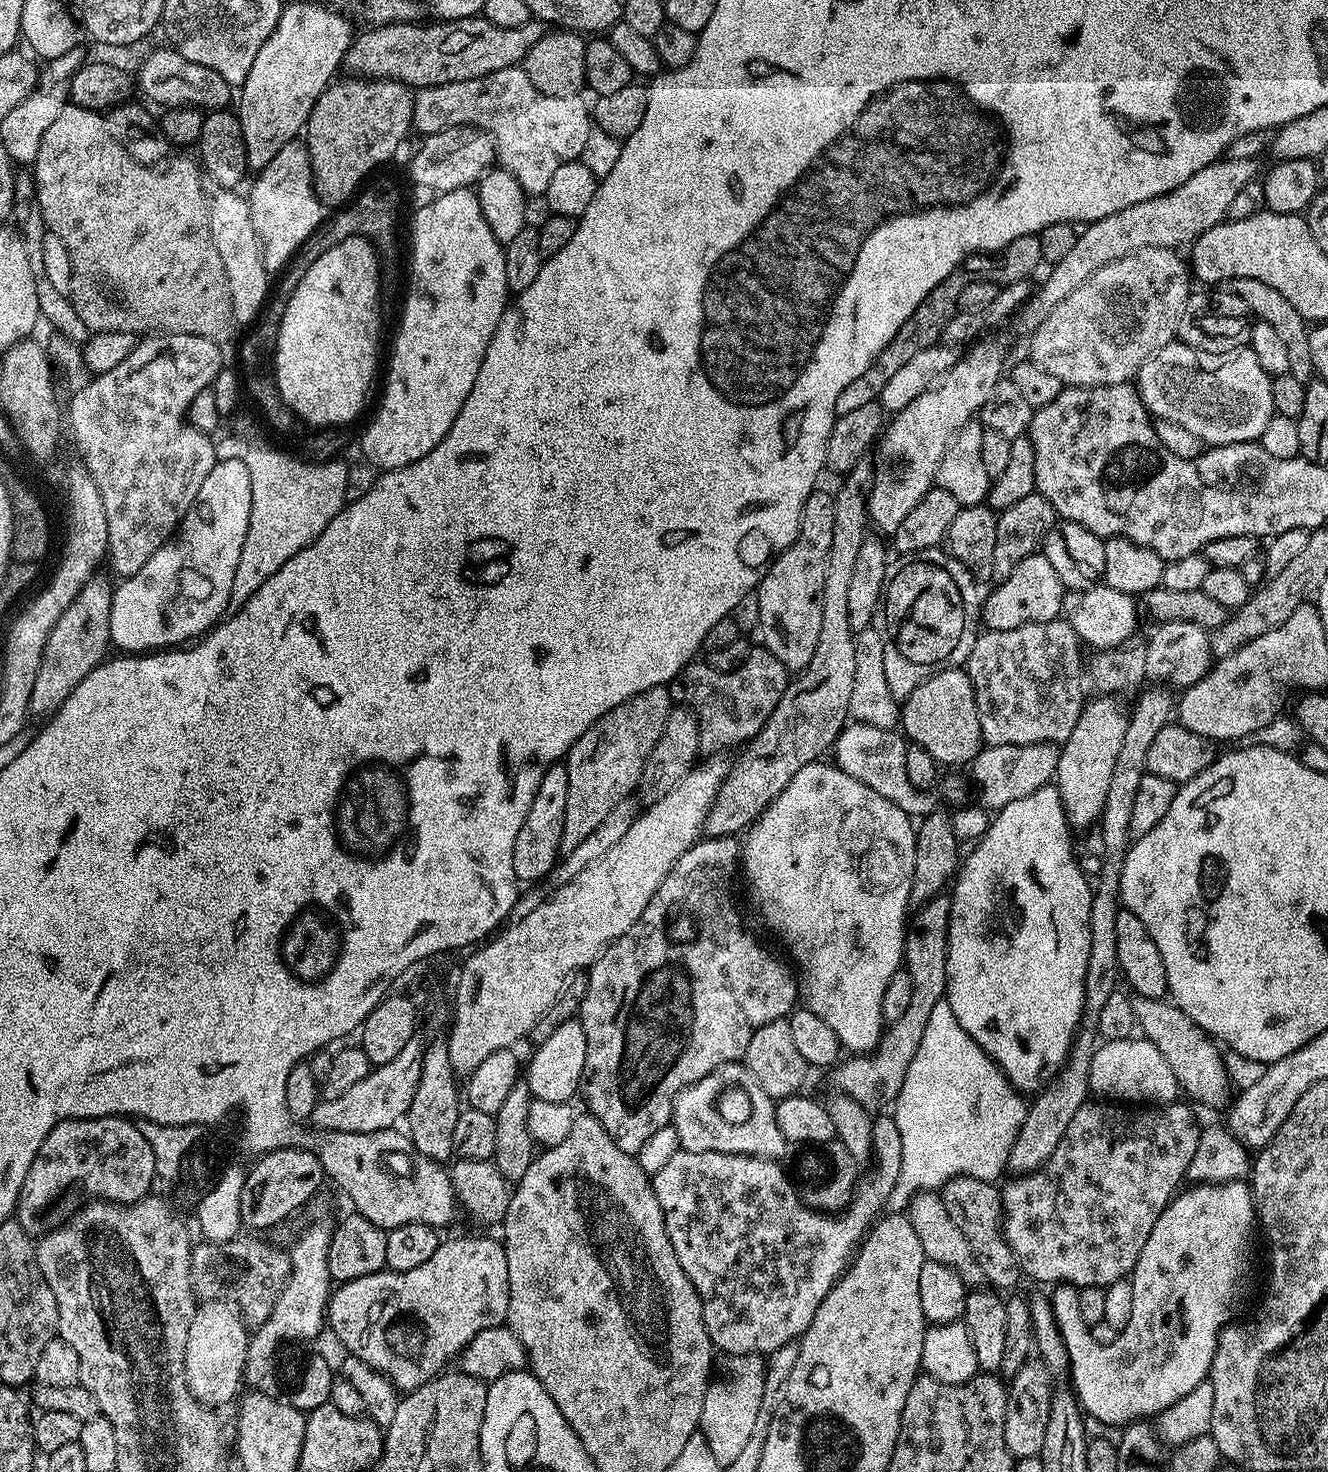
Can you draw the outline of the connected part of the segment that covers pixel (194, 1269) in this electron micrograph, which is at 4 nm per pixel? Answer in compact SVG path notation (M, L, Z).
M241 1234L224 1244L200 1242L192 1249L190 1274L197 1301L223 1300L237 1309L247 1327L255 1330L270 1318L270 1310L292 1273L288 1252L274 1248L256 1234Z

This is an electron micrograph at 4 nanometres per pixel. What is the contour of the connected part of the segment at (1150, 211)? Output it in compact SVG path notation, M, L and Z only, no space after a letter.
M1221 158L1210 166L1198 170L1191 178L1186 178L1182 186L1162 194L1158 198L1146 198L1146 202L1138 202L1135 206L1126 206L1126 210L1118 210L1118 214L1110 214L1110 218L1102 218L1087 225L1077 235L1074 250L1070 250L1067 258L1062 262L1051 265L1047 269L1048 277L1044 285L1029 297L1026 304L1019 311L1018 320L1028 334L1035 332L1036 327L1048 317L1050 310L1062 302L1062 298L1074 294L1090 274L1102 270L1110 262L1118 258L1126 258L1126 254L1137 252L1143 248L1170 248L1180 250L1191 245L1206 230L1216 224L1224 223L1230 202L1234 202L1242 186L1246 182L1257 179L1261 175L1262 167L1259 159Z

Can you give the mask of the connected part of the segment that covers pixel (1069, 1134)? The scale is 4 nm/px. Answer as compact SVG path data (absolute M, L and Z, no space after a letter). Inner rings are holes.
M1112 1102L1092 1103L1084 1103L1078 1110L1078 1114L1074 1114L1074 1118L1070 1118L1070 1126L1066 1126L1066 1134L1062 1138L1062 1142L1058 1142L1058 1150L1054 1150L1054 1154L1050 1154L1050 1158L1043 1166L1036 1172L1020 1174L1012 1178L1008 1185L1003 1185L1000 1193L1004 1203L1004 1219L1002 1221L1004 1237L1020 1264L1021 1273L1027 1279L1029 1276L1032 1280L1041 1280L1042 1283L1048 1284L1047 1286L1070 1284L1077 1290L1081 1288L1105 1289L1109 1284L1131 1277L1139 1254L1142 1253L1142 1248L1146 1245L1146 1240L1154 1229L1154 1222L1158 1222L1162 1210L1181 1187L1180 1180L1185 1179L1187 1167L1190 1166L1190 1160L1198 1148L1202 1124L1196 1121L1195 1114L1186 1105L1180 1104L1181 1102L1163 1106L1136 1107L1117 1106Z

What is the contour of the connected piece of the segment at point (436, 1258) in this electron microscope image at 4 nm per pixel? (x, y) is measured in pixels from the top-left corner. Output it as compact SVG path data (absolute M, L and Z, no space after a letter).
M456 1236L453 1240L441 1239L434 1255L415 1270L385 1270L343 1281L329 1295L326 1324L340 1339L341 1346L348 1348L344 1350L378 1370L397 1390L407 1394L441 1375L482 1330L504 1324L509 1302L510 1282L503 1243L492 1236Z

